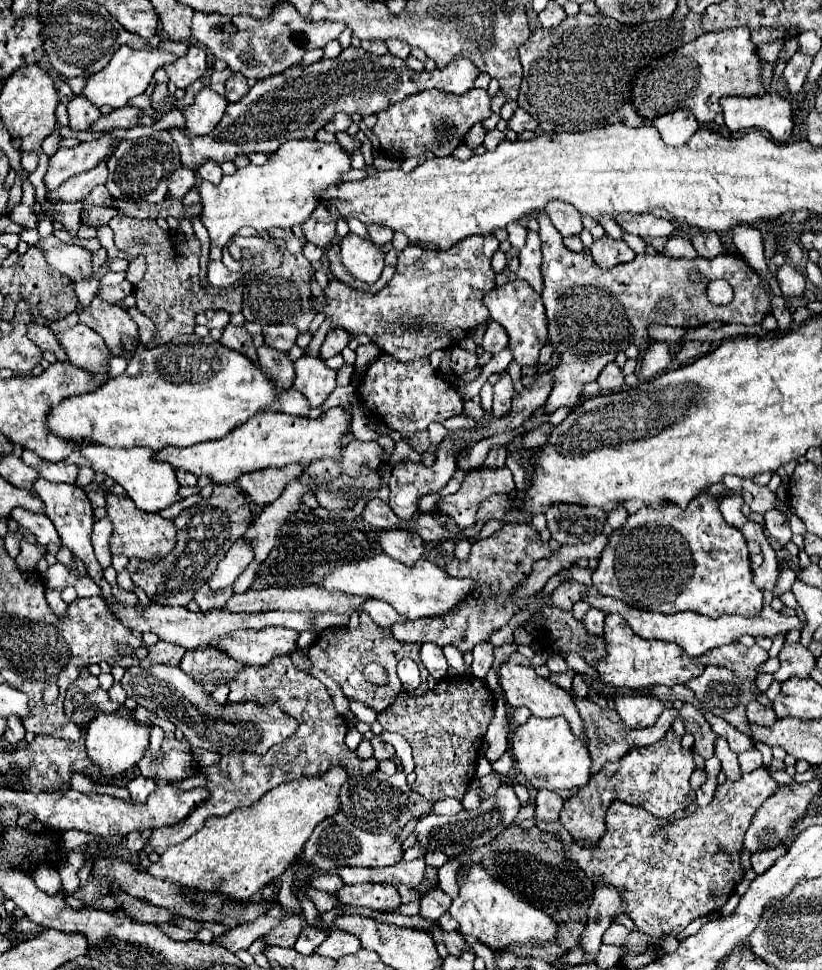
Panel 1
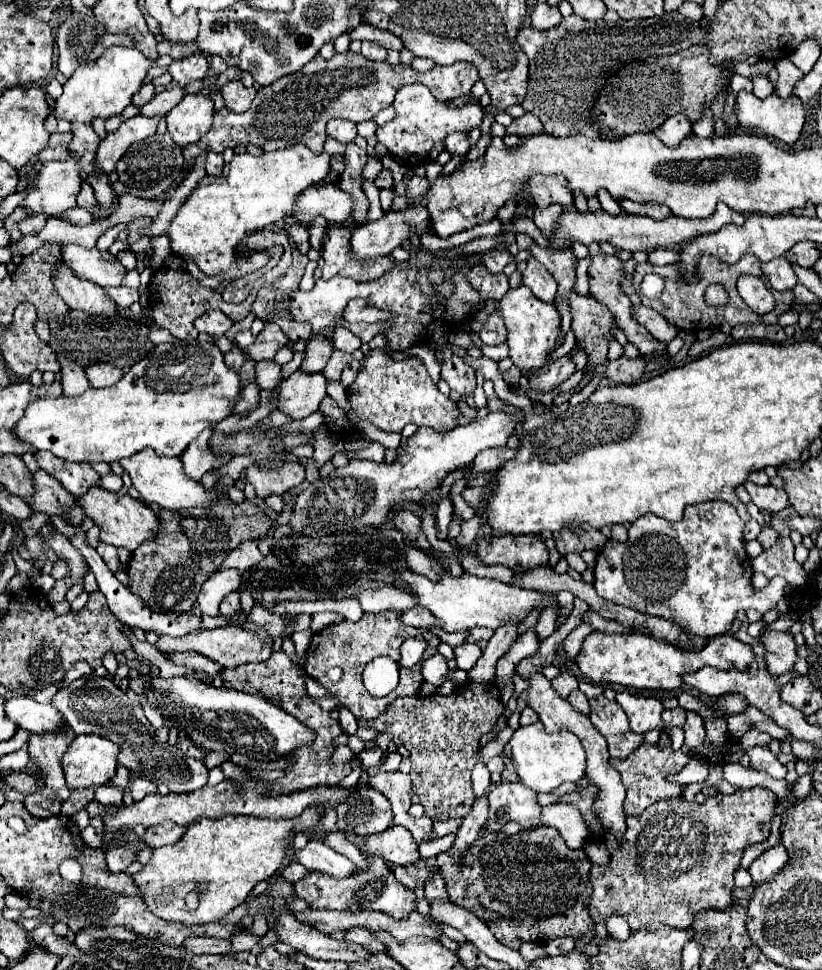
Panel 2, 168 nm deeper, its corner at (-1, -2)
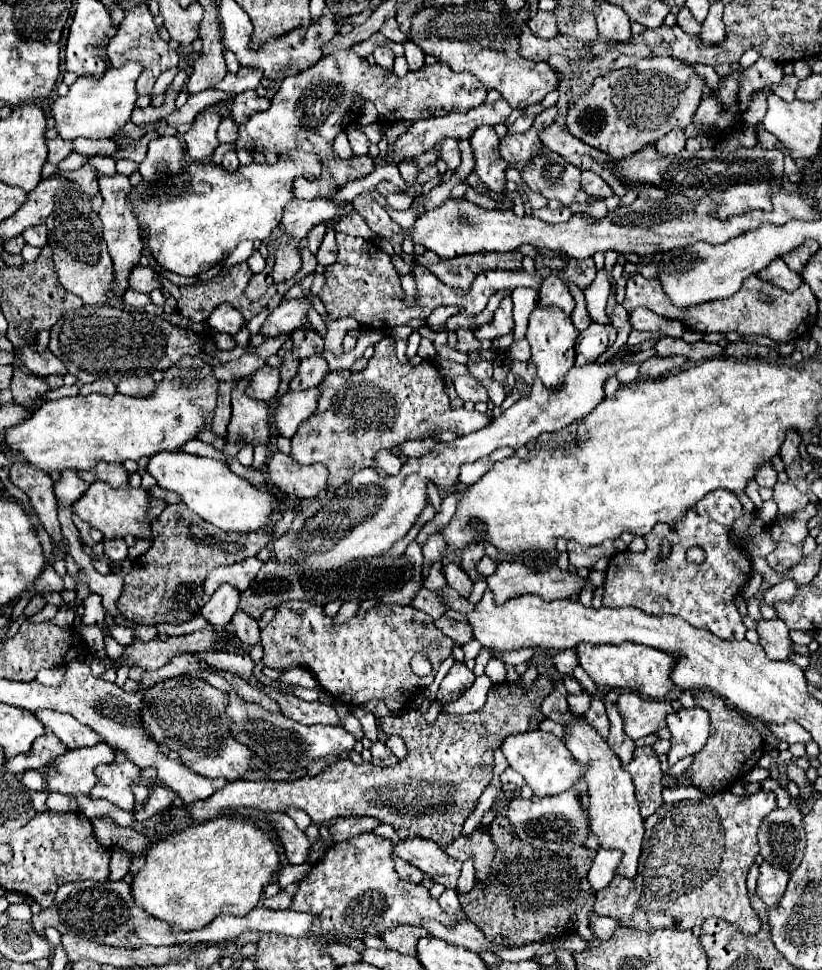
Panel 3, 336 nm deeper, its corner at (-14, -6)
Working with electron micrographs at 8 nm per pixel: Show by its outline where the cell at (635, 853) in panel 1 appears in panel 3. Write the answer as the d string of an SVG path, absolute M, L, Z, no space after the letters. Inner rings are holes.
M727 791L697 801L663 803L645 819L637 877L615 877L605 889L597 891L593 911L643 931L659 927L693 929L705 917L715 915L727 919L745 935L757 933L761 923L749 905L745 877L759 853L757 833L761 821L775 807L777 799L771 791L741 797Z

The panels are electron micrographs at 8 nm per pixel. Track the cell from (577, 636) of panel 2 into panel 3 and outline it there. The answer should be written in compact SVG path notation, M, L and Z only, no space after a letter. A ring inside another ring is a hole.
M575 649L573 651L561 651L561 653L557 653L553 661L555 661L555 667L557 667L557 671L561 675L573 675L575 667L579 665L579 659L577 659Z

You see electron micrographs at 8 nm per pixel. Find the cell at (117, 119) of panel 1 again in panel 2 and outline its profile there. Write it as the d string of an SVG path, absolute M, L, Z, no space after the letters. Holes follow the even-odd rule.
M194 81L194 83L188 83L186 87L172 87L170 91L162 91L150 103L140 107L140 115L146 115L146 117L166 115L172 107L176 107L182 101L184 95L198 93L202 89L202 85L204 85L204 81Z

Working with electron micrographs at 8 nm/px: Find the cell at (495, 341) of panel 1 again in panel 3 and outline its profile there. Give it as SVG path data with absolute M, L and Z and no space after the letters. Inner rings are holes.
M509 295L503 297L499 307L497 307L497 311L495 311L493 321L487 323L487 325L477 327L475 329L475 337L479 341L483 341L483 339L497 339L497 337L503 337L503 335L511 333L513 331L513 313L511 313L511 307L513 307L511 297Z

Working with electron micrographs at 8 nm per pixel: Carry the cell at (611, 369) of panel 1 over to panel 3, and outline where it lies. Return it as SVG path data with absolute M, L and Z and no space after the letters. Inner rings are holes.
M651 357L645 363L641 363L639 367L639 379L657 379L677 367L683 367L687 363L687 359L683 357Z

